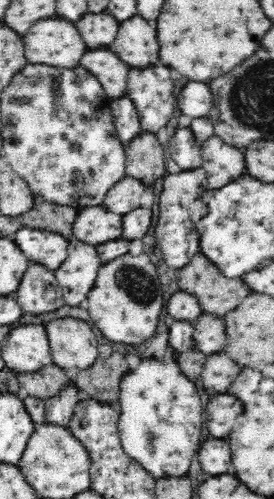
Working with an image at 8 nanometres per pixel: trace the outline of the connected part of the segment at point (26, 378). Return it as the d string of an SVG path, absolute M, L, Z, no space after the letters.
M54 363L34 373L22 372L16 375L22 394L43 399L56 395L66 384L74 382L66 376L64 369Z

